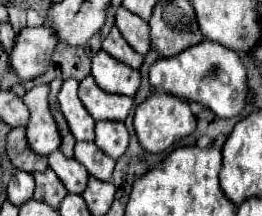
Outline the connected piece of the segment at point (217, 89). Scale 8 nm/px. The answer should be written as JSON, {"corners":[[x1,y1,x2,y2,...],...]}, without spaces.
{"corners":[[203,39,201,43,187,47,185,51,171,55,171,57,159,57,149,67,149,83,153,89,161,89,169,95,175,95,185,101,197,101,205,105,211,113,217,117,235,117,243,111,245,105,245,67,239,59,239,55,223,45,217,45,213,41]]}

